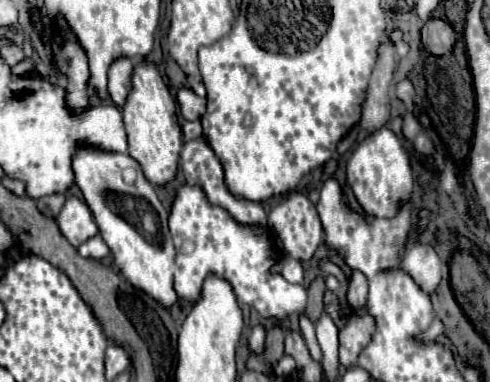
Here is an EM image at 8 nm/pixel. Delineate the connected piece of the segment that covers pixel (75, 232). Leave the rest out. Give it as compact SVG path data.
M69 195L63 209L59 211L59 215L55 217L61 233L67 237L67 241L74 247L85 243L87 239L95 237L99 233L99 227L89 211L89 207L85 205L83 199Z

